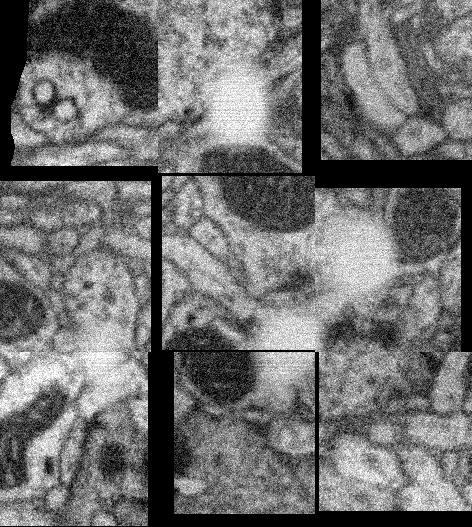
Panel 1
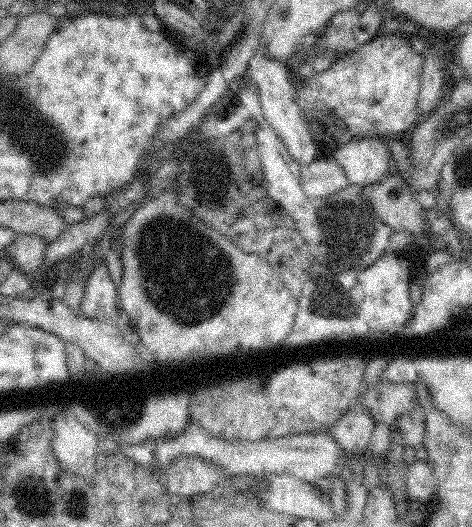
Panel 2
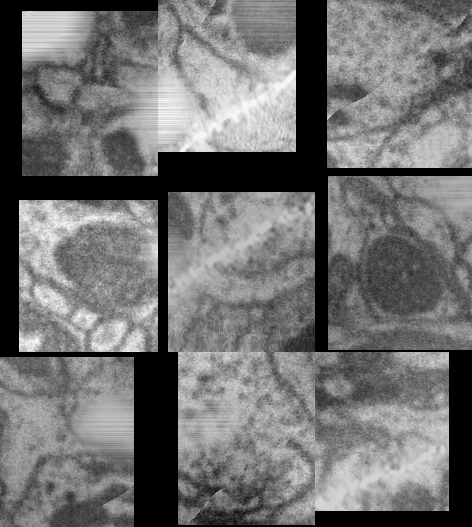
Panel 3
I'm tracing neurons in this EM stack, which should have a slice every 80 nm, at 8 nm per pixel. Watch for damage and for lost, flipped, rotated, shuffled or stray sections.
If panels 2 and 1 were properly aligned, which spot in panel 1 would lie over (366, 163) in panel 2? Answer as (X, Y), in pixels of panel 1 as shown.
(471, 120)

